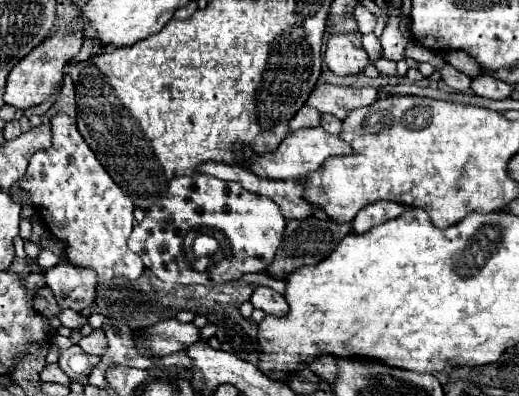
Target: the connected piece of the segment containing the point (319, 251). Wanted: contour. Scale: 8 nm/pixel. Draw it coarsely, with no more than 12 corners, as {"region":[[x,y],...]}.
{"region":[[287,221],[267,275],[329,257],[351,223]]}

